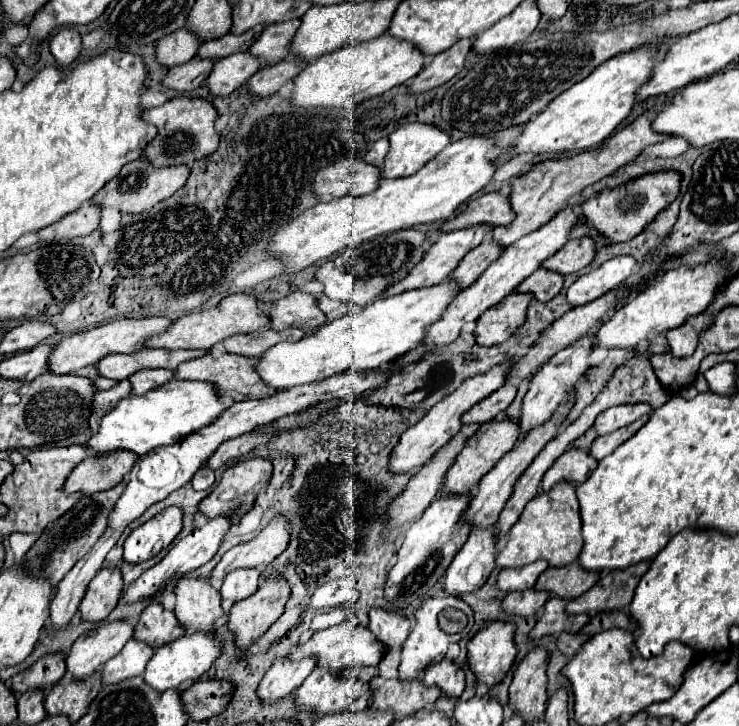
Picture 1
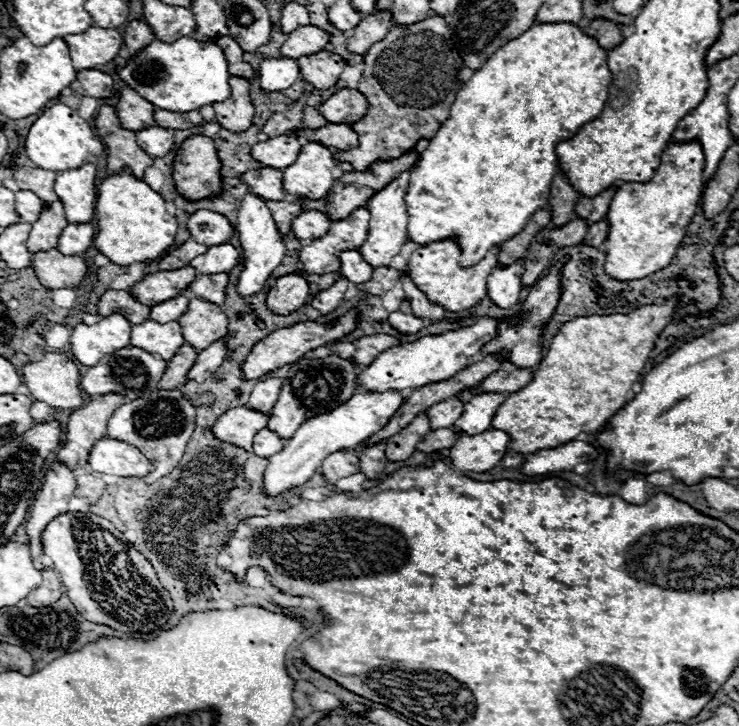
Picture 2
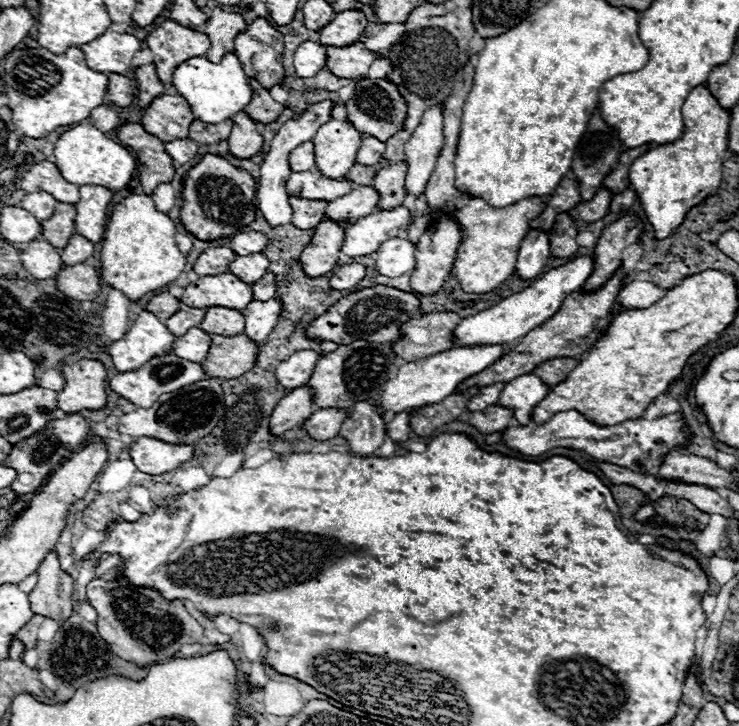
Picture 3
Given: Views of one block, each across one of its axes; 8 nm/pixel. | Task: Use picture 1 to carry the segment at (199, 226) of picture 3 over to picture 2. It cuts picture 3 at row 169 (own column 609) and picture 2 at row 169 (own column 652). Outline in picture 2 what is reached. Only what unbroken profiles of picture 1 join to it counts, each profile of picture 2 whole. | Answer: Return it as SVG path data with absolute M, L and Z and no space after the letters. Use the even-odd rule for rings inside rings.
M190 136L180 144L174 156L174 186L190 200L214 196L222 190L220 186L220 160L212 138Z

